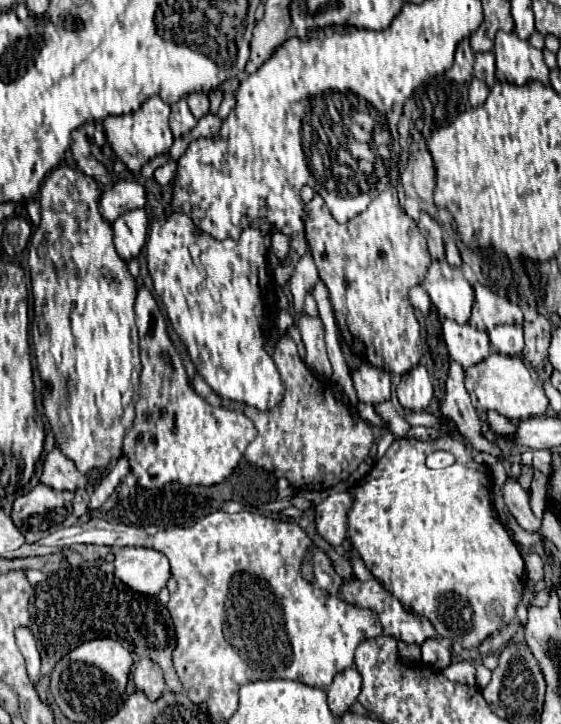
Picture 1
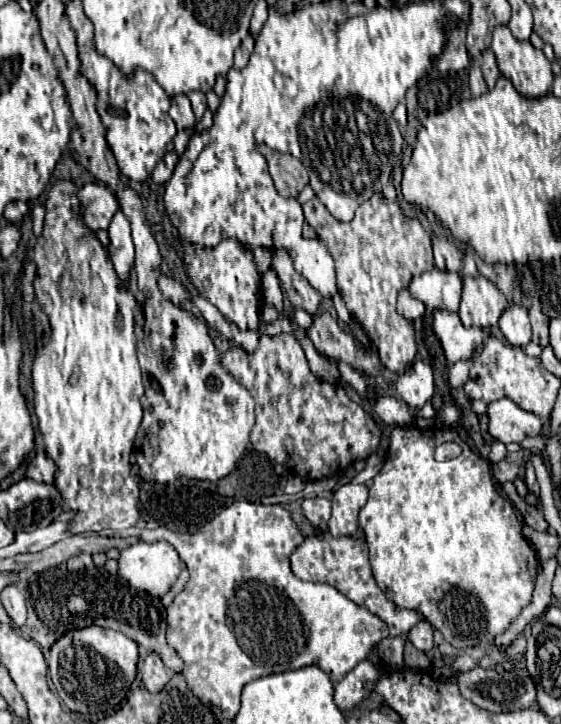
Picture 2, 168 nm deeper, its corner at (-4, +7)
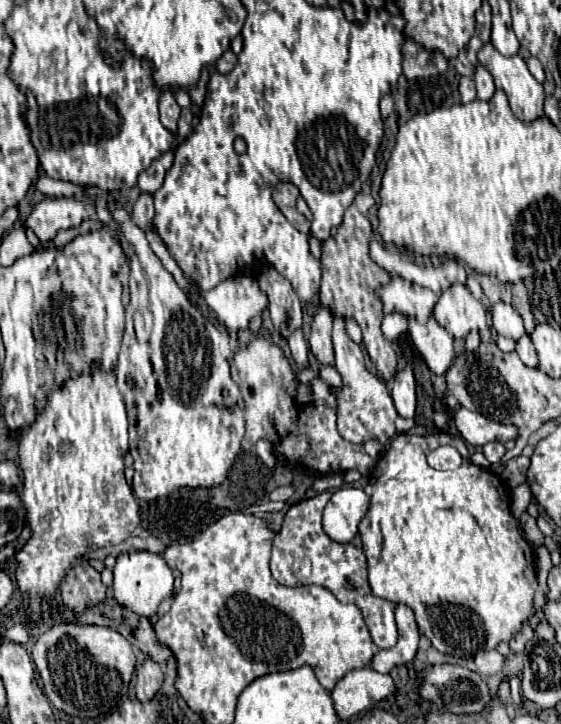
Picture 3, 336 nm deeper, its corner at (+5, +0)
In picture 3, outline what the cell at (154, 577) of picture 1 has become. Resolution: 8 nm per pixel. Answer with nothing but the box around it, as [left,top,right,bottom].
[112,551,174,617]

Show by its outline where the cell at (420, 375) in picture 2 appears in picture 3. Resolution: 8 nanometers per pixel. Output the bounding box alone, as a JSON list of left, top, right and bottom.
[392,366,416,417]

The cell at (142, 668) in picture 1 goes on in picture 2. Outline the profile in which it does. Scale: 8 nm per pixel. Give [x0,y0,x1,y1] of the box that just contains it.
[141,652,171,692]

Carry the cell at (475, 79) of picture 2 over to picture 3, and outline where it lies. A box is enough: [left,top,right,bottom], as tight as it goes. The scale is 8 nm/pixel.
[460,77,476,103]

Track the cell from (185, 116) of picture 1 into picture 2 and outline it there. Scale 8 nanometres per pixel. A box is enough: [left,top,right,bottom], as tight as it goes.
[169,94,195,130]

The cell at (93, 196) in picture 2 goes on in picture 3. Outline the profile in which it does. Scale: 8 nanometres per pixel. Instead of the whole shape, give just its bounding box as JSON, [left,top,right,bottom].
[24,199,120,241]

